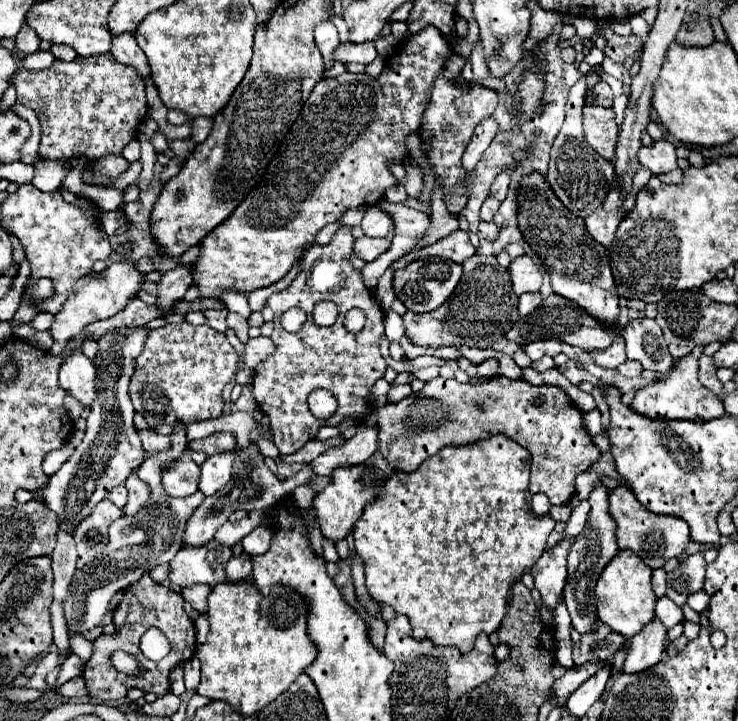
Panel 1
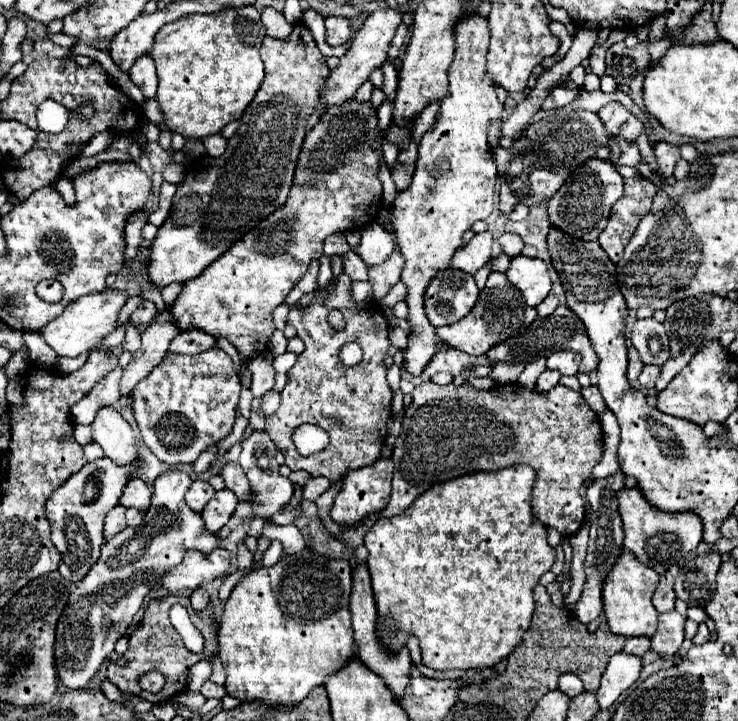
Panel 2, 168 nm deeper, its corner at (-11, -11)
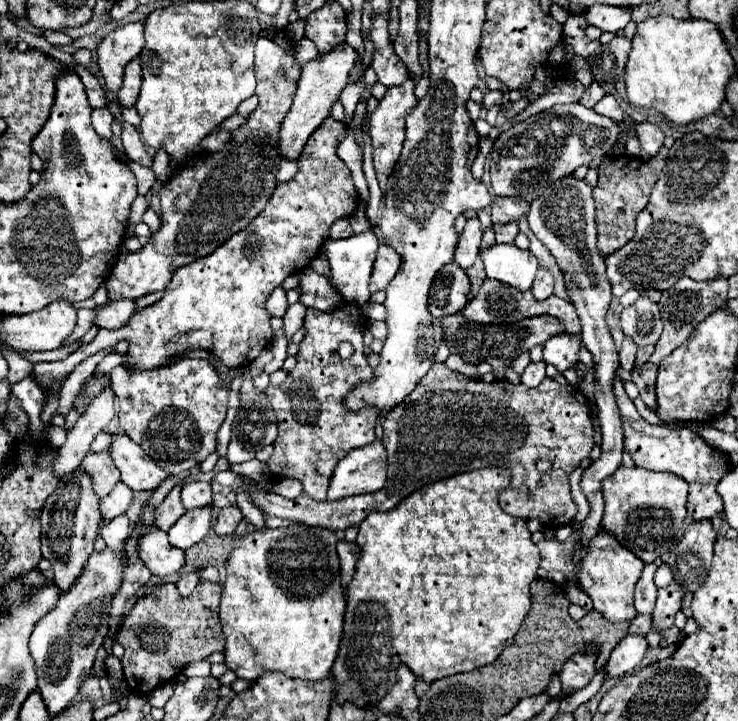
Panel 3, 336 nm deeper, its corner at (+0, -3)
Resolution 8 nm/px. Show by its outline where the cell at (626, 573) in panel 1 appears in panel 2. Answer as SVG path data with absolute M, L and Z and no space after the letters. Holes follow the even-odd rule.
M622 550L616 566L606 576L604 588L602 588L602 600L604 600L604 614L610 630L614 634L622 636L654 636L658 626L658 612L652 606L652 596L658 584L658 574L652 572L652 568L640 564L632 552Z

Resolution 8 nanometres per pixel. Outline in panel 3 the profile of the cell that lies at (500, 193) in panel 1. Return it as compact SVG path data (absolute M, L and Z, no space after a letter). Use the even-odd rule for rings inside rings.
M497 196L491 206L491 218L493 218L493 222L499 222L499 224L519 220L527 212L529 212L529 202L525 202L523 198L517 198L517 196L509 196L509 198Z

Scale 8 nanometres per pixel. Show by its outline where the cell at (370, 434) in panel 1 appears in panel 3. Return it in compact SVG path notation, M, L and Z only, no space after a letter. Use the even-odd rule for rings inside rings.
M279 480L279 482L275 482L273 484L273 488L271 488L271 492L273 494L279 494L279 496L283 496L283 498L295 498L295 496L299 496L301 492L303 492L303 488L301 488L301 484L297 484L295 480Z

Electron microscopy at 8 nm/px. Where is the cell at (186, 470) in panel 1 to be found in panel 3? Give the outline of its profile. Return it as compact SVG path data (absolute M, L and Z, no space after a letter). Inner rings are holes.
M189 480L189 482L185 482L183 490L181 490L181 502L183 502L185 510L209 506L213 502L211 484L209 482L201 482L201 480Z

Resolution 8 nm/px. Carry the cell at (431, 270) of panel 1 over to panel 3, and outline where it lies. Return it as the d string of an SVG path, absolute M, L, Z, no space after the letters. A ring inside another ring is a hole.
M449 262L445 268L441 268L437 280L433 280L433 288L429 292L429 312L437 320L457 314L467 304L469 290L471 284L465 270L461 270L459 264Z

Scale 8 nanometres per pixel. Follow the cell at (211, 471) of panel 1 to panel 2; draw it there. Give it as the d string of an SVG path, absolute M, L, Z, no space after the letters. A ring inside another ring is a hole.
M226 488L218 490L202 510L208 532L216 534L226 524L228 516L232 516L236 504L238 504L238 496L232 490L226 490Z

